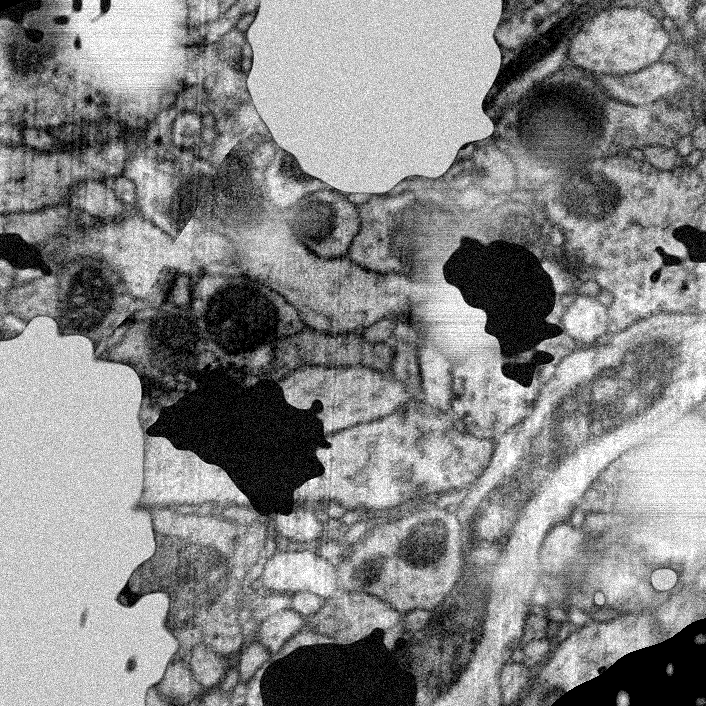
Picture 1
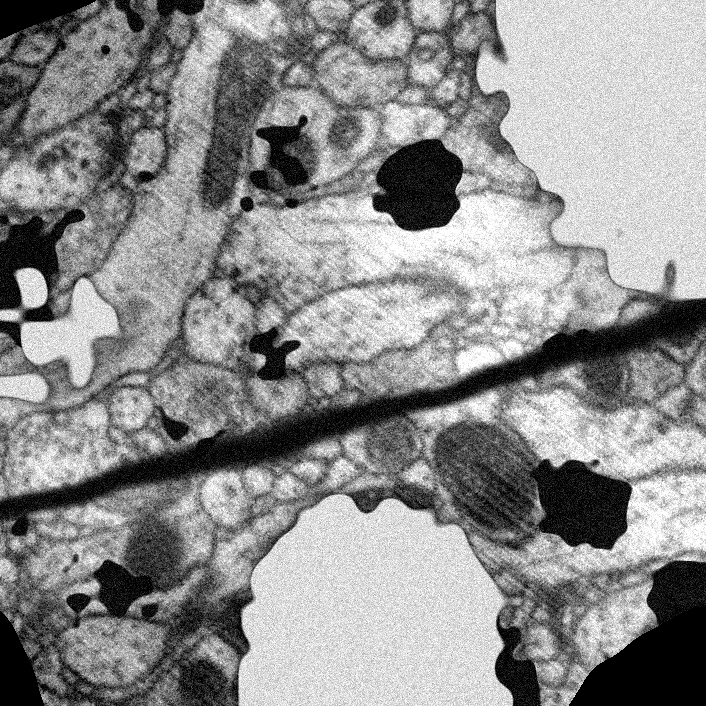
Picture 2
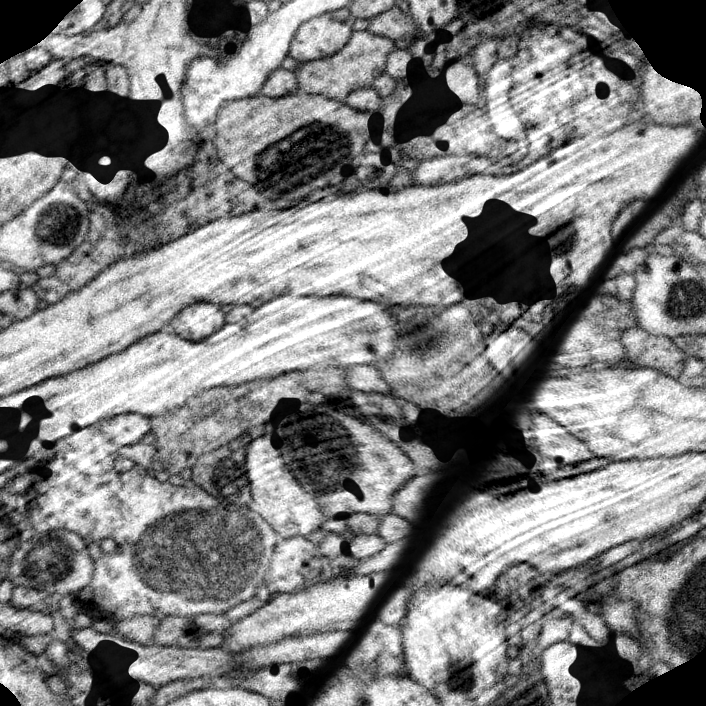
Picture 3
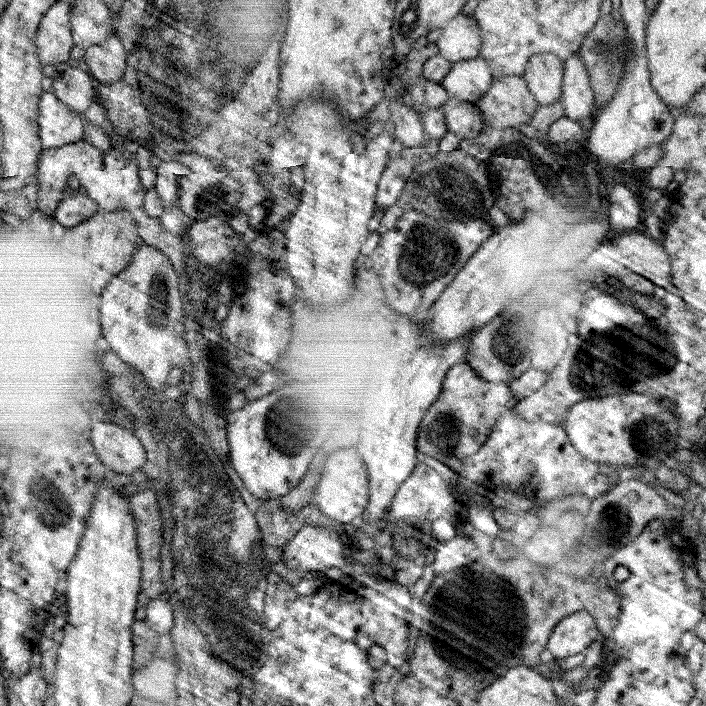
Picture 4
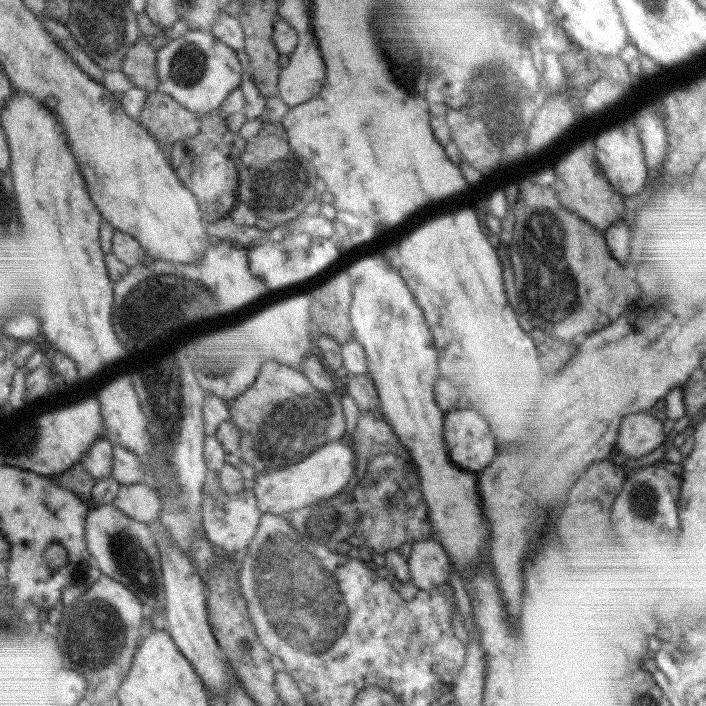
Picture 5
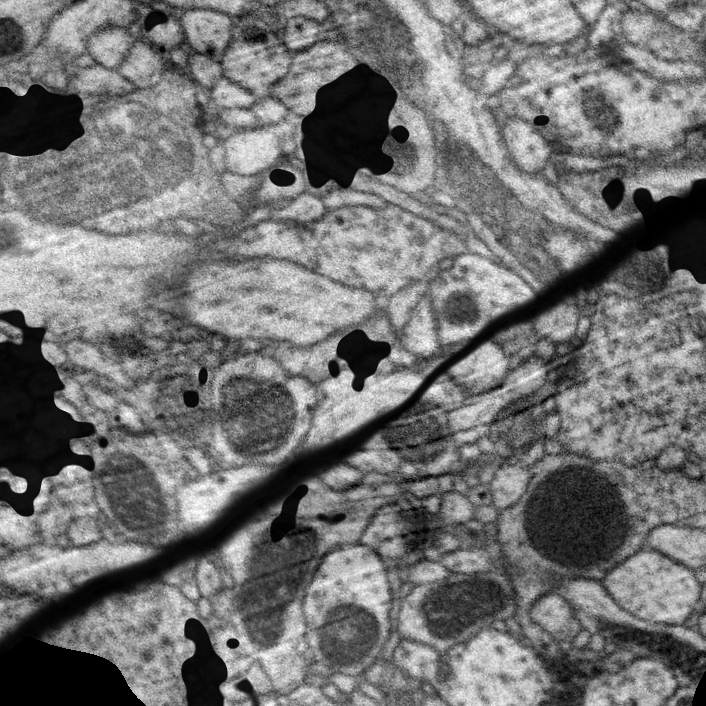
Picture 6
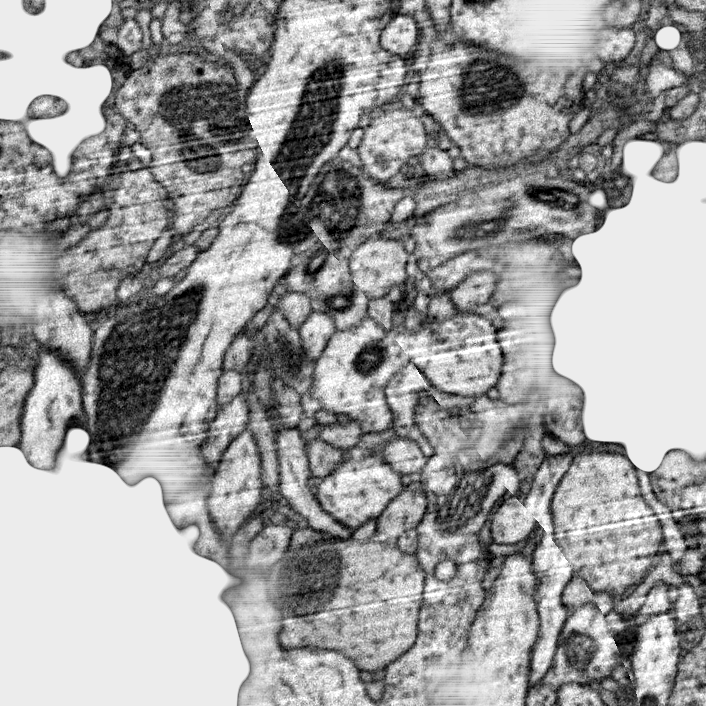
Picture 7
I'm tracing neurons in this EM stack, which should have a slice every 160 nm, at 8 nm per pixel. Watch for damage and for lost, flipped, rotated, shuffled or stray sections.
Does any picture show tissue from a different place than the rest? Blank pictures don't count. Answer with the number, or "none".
7

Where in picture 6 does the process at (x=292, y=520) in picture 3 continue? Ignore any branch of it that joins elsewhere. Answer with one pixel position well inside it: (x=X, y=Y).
(x=474, y=361)

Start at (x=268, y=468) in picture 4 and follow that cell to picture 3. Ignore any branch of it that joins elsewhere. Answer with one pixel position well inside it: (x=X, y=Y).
(x=198, y=321)

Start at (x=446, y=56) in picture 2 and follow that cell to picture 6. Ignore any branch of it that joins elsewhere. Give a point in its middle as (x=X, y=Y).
(x=224, y=94)

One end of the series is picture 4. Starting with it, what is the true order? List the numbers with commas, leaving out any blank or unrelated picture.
4, 6, 1, 2, 5, 3

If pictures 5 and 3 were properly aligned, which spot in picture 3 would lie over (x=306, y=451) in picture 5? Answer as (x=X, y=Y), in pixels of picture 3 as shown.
(x=293, y=462)

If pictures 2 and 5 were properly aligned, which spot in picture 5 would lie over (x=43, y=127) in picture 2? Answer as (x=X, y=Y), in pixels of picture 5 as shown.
(x=701, y=515)

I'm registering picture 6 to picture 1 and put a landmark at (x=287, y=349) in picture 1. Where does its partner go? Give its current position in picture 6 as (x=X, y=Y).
(x=291, y=377)

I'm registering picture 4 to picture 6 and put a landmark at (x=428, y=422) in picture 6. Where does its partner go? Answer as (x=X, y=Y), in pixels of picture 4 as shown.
(x=426, y=454)

